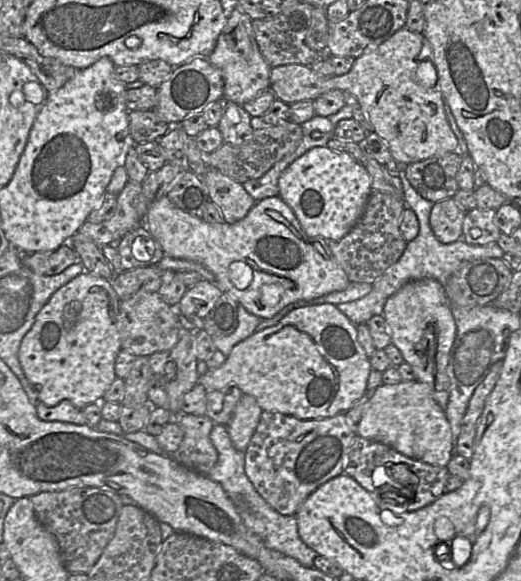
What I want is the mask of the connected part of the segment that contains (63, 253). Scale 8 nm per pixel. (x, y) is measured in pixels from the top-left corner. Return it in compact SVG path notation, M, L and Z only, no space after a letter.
M66 244L51 252L22 254L22 263L34 273L43 276L60 274L79 262L81 262L79 255Z

